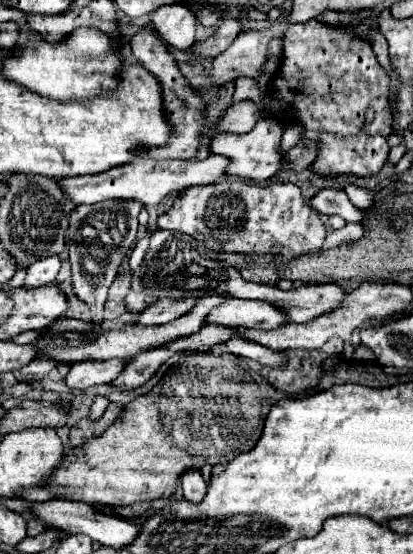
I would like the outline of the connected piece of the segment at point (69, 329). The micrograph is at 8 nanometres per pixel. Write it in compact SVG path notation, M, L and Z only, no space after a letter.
M226 294L200 298L196 302L196 306L190 312L186 312L184 316L180 316L178 320L172 320L170 324L160 324L160 326L154 326L154 328L124 326L120 330L104 330L100 326L94 326L92 322L84 322L84 320L76 320L76 318L58 318L52 326L42 330L42 334L38 336L38 340L36 340L38 356L44 354L44 356L56 360L58 364L74 364L74 362L80 362L80 360L112 360L112 358L134 360L142 352L154 350L162 344L168 344L168 342L174 342L182 336L190 336L190 334L198 332L206 324L212 308L220 306L224 300L228 300Z

